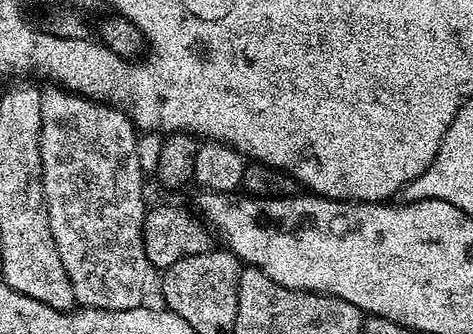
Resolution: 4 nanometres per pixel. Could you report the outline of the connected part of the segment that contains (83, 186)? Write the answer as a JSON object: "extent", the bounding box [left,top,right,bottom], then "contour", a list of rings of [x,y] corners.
{"extent":[39,86,152,310],"contour":[[[48,86],[48,89],[45,87],[40,93],[40,105],[42,106],[42,135],[39,139],[39,153],[42,154],[44,200],[47,202],[47,214],[50,218],[50,230],[54,237],[54,244],[58,249],[63,269],[66,270],[67,277],[70,278],[76,304],[81,307],[104,310],[139,308],[145,301],[143,298],[146,292],[148,274],[151,274],[152,267],[145,252],[144,222],[148,204],[144,202],[144,186],[142,184],[144,174],[136,138],[137,129],[132,120],[119,108],[67,92],[59,86]]]}

